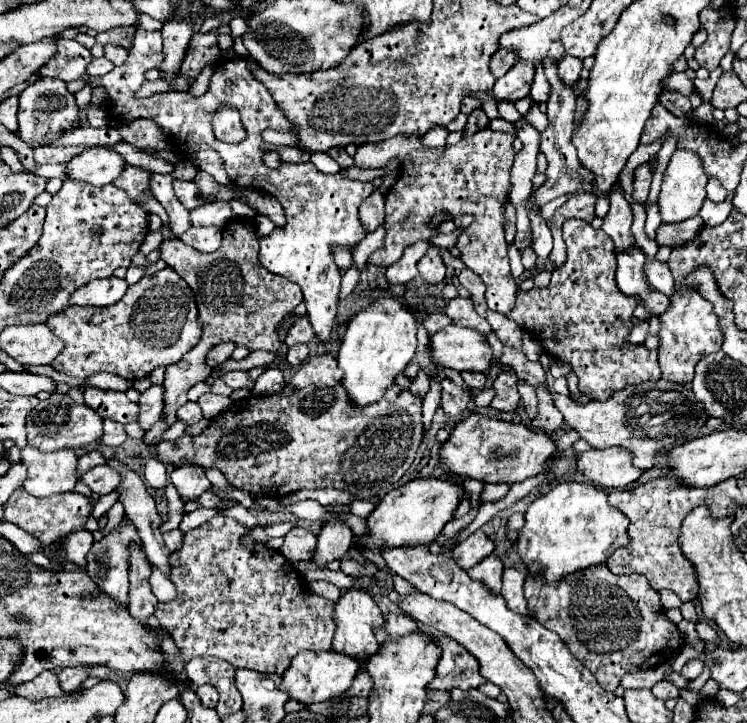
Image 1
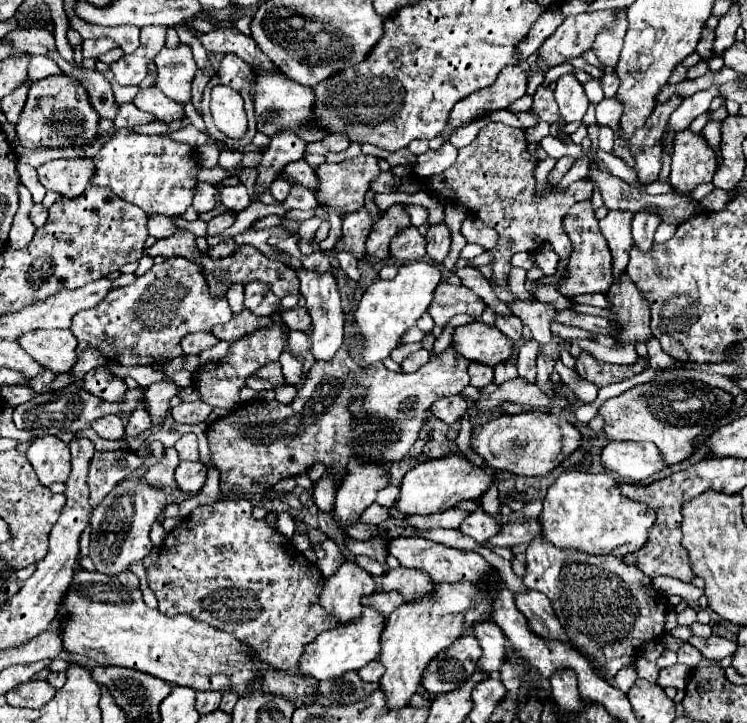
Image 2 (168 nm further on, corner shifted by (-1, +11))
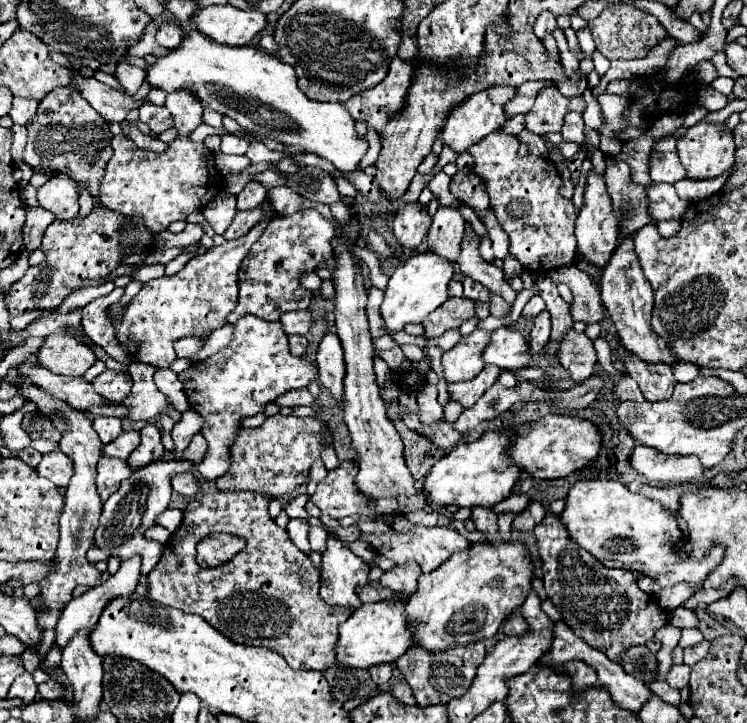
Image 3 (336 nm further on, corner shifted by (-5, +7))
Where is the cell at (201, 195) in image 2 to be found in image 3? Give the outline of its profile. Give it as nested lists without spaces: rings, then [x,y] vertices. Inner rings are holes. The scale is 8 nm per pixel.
[[[222,191],[218,199],[206,205],[204,209],[204,217],[212,225],[216,235],[222,235],[228,229],[234,215],[236,215],[236,197],[230,195],[228,191]]]

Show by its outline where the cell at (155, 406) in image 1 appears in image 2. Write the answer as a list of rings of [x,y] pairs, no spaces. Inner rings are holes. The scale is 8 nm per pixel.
[[[140,399],[138,405],[136,405],[136,409],[130,413],[130,419],[128,419],[128,425],[126,425],[126,437],[128,437],[128,435],[138,435],[138,433],[142,433],[142,431],[146,431],[150,425],[152,425],[152,415],[148,413],[144,399]]]

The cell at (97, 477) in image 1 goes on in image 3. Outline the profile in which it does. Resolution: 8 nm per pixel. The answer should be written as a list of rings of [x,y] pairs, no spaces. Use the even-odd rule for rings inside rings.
[[[100,457],[98,461],[98,477],[96,477],[96,487],[100,493],[100,499],[106,501],[114,491],[118,491],[118,485],[130,477],[130,469],[126,461],[110,459],[110,457]]]

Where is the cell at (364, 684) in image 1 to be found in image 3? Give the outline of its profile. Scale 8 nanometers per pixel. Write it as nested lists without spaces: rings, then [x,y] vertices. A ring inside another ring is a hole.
[[[388,663],[374,665],[374,667],[370,667],[368,671],[370,671],[372,681],[374,681],[376,685],[384,685],[384,683],[390,681],[390,677],[392,677],[392,665],[388,665]]]

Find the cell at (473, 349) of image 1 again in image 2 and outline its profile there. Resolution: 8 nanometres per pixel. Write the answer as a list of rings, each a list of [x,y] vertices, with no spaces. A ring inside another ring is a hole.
[[[482,321],[456,327],[452,333],[452,347],[462,357],[490,367],[512,355],[512,341],[494,325]]]

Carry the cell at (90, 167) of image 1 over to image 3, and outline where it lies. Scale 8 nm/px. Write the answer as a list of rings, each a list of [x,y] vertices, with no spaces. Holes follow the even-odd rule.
[[[56,175],[48,179],[46,185],[38,189],[36,199],[42,209],[52,211],[60,221],[70,221],[78,213],[78,187],[70,177]]]

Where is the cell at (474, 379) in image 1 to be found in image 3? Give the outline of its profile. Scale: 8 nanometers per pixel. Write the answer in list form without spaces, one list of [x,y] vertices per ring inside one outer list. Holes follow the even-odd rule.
[[[484,365],[484,369],[470,381],[462,383],[448,383],[448,393],[452,401],[458,401],[464,409],[470,409],[484,393],[486,389],[498,379],[500,369],[496,365]]]

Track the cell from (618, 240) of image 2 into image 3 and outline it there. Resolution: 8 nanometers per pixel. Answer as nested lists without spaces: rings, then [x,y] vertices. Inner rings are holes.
[[[624,239],[620,243],[620,247],[614,251],[614,255],[610,257],[606,269],[602,271],[600,295],[602,295],[606,311],[610,313],[612,321],[618,329],[618,337],[620,337],[626,351],[632,351],[634,355],[638,355],[646,363],[664,363],[670,367],[674,367],[678,363],[678,357],[670,351],[670,345],[666,345],[666,341],[660,339],[650,325],[652,307],[654,307],[654,293],[652,293],[650,283],[642,275],[642,267],[640,267],[640,261],[634,253],[632,239]]]

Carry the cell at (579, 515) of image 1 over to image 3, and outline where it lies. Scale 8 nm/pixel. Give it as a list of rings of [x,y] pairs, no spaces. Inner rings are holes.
[[[584,479],[584,481],[574,483],[574,487],[570,489],[570,493],[566,497],[566,509],[560,517],[562,517],[562,523],[566,525],[570,537],[574,537],[574,541],[578,545],[582,545],[586,551],[590,551],[602,565],[642,573],[642,575],[654,579],[660,587],[670,587],[670,585],[676,585],[676,583],[686,583],[690,587],[704,587],[706,577],[724,559],[724,547],[720,547],[720,545],[708,549],[702,559],[694,559],[690,549],[684,549],[688,553],[686,559],[676,555],[676,545],[680,541],[684,541],[684,533],[678,527],[676,517],[668,509],[664,509],[660,501],[642,497],[638,493],[630,493],[628,487],[618,483],[618,481],[604,481],[604,479],[586,481]]]

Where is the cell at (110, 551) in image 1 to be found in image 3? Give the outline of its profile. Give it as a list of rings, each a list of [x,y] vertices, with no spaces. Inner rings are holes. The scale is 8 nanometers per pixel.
[[[168,459],[168,461],[156,461],[154,465],[148,465],[146,469],[140,469],[138,473],[132,473],[126,481],[122,481],[120,489],[110,495],[110,499],[104,503],[100,527],[96,529],[96,543],[100,549],[110,551],[112,555],[126,559],[134,557],[134,553],[142,555],[142,573],[148,575],[150,569],[158,563],[162,557],[162,543],[144,539],[144,531],[154,525],[154,519],[168,509],[172,485],[170,479],[176,473],[190,471],[192,463],[188,459]]]

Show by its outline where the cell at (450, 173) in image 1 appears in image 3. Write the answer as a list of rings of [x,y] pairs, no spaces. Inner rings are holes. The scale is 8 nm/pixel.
[[[494,131],[472,145],[470,155],[474,157],[474,171],[486,181],[494,215],[510,235],[510,255],[532,273],[572,265],[576,259],[576,209],[570,199],[560,195],[562,179],[554,163],[534,155],[518,157],[518,139],[502,131]]]

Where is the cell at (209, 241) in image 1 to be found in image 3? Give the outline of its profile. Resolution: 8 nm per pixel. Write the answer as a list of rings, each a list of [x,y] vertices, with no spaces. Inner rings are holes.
[[[256,207],[256,209],[250,209],[250,211],[238,211],[236,217],[234,217],[234,221],[232,221],[232,225],[224,233],[224,239],[230,241],[230,239],[244,237],[262,219],[264,219],[264,209],[262,207]]]

